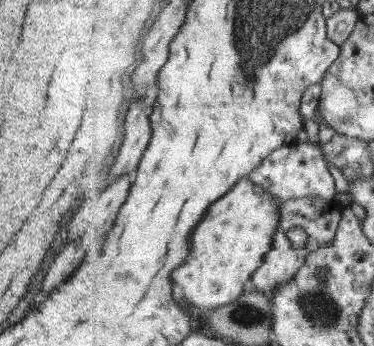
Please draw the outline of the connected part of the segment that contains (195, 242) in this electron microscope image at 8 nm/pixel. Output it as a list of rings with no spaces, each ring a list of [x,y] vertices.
[[[248,178],[240,180],[239,183],[237,183],[235,187],[227,193],[227,195],[212,204],[211,209],[207,212],[207,215],[203,218],[199,225],[197,225],[196,230],[192,232],[192,238],[190,238],[191,255],[187,257],[184,265],[181,265],[176,270],[176,273],[172,274],[172,279],[176,281],[176,285],[180,285],[180,287],[184,289],[184,297],[186,297],[188,301],[192,301],[194,305],[198,305],[198,307],[219,307],[240,299],[240,297],[246,293],[246,287],[244,287],[244,285],[246,285],[248,281],[251,281],[253,275],[256,273],[256,270],[262,267],[265,257],[267,257],[268,253],[272,251],[272,247],[274,247],[274,236],[276,236],[278,228],[281,227],[281,204],[282,201],[280,204],[276,203],[276,201],[274,201],[274,195],[268,193],[263,187],[256,185]]]

